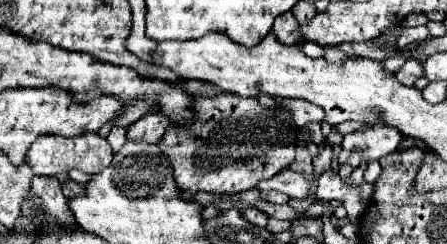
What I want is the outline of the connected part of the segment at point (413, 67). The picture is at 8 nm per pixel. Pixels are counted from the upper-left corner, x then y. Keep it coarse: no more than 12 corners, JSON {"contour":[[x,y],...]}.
{"contour":[[408,61],[394,73],[402,85],[412,87],[422,77],[422,61]]}

